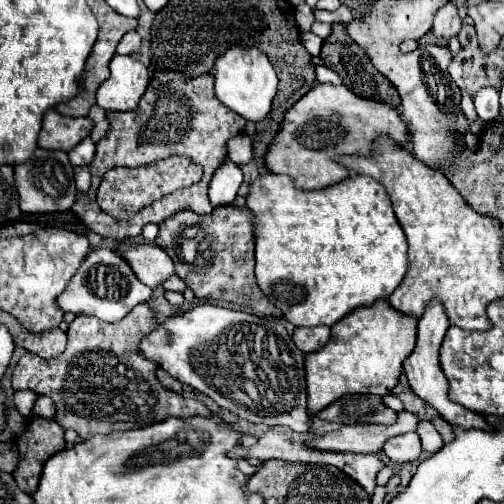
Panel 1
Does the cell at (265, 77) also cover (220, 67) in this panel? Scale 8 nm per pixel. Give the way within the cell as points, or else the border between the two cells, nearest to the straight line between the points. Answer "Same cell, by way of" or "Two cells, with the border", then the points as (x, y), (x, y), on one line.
Same cell, by way of (252, 86)

